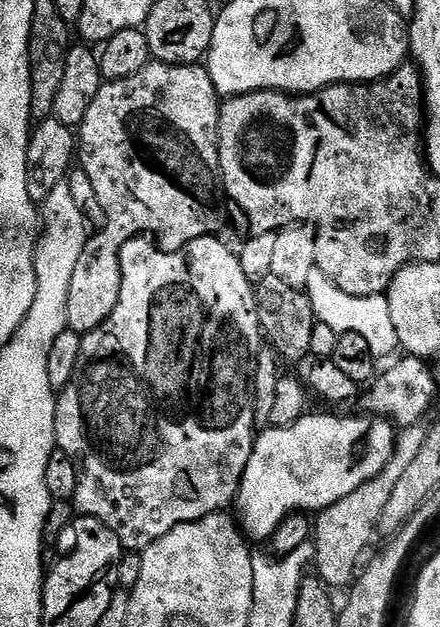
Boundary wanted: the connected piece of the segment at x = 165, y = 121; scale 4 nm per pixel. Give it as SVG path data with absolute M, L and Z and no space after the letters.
M152 62L144 66L136 74L132 74L123 80L108 80L103 83L100 94L96 94L96 99L92 101L88 114L84 114L84 122L76 132L76 160L86 171L86 176L90 179L92 190L96 197L95 201L104 206L106 212L106 222L104 226L94 235L87 239L84 250L81 251L79 261L76 262L75 272L72 274L72 286L68 286L68 314L66 315L66 326L71 332L87 333L96 330L112 314L112 310L119 301L120 274L119 252L124 243L139 237L141 234L154 234L155 241L164 252L178 252L188 242L195 241L196 238L204 236L214 236L221 230L226 220L226 208L228 209L228 197L225 192L225 184L220 170L220 150L218 149L218 109L220 107L220 97L216 86L212 82L209 72L205 67L198 64L160 64Z

